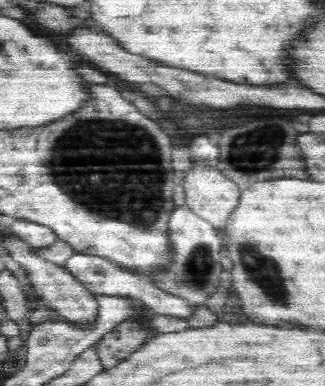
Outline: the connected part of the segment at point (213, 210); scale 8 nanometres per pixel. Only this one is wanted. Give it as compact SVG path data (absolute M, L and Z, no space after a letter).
M191 160L188 170L182 176L182 188L184 188L185 205L200 217L210 221L221 232L228 214L236 208L240 187L238 187L228 175L218 169L214 163Z

